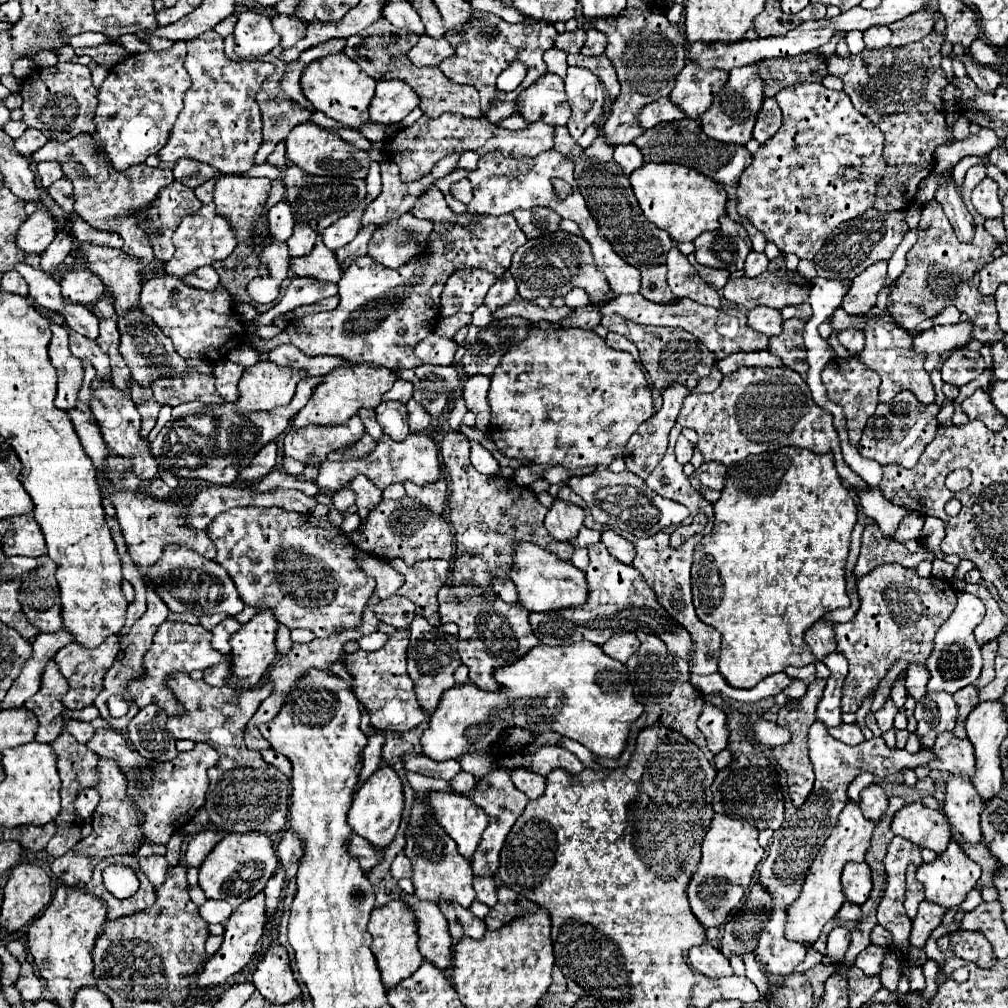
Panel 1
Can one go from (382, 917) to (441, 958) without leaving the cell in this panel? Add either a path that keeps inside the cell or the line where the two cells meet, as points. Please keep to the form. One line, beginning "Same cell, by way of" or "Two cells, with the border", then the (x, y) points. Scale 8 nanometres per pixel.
Two cells, with the border (400, 899), (410, 907), (411, 913), (414, 915), (418, 935), (418, 948), (423, 956), (423, 960)

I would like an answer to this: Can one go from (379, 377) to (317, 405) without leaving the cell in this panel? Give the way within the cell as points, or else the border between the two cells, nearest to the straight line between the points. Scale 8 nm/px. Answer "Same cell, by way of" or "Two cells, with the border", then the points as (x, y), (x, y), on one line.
Same cell, by way of (348, 387)

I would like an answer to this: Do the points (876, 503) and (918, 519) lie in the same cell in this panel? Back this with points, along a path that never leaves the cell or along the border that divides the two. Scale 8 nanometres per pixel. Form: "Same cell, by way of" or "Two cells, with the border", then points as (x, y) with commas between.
Two cells, with the border (893, 539), (894, 532), (897, 530), (897, 527), (901, 526), (901, 521), (904, 519), (904, 516), (911, 514), (911, 511)

